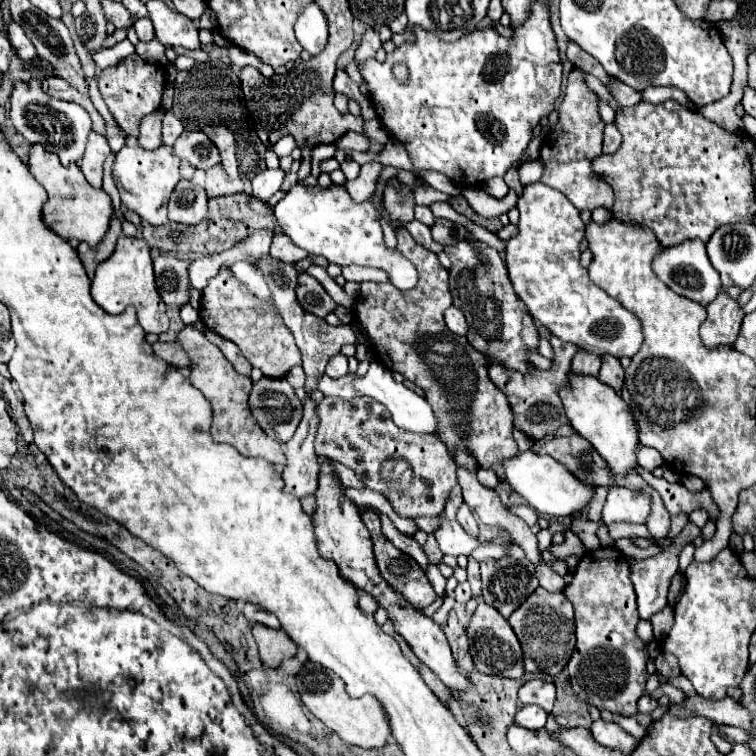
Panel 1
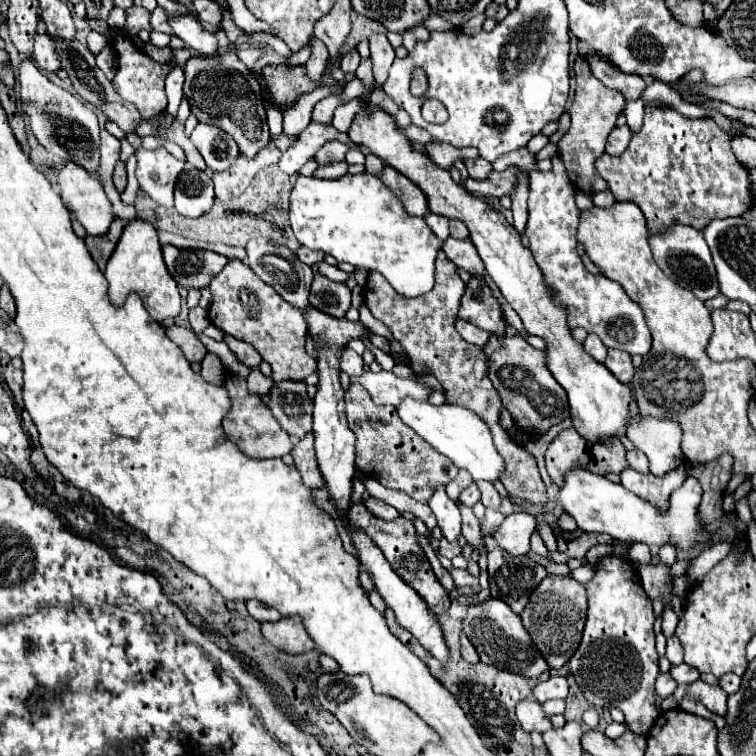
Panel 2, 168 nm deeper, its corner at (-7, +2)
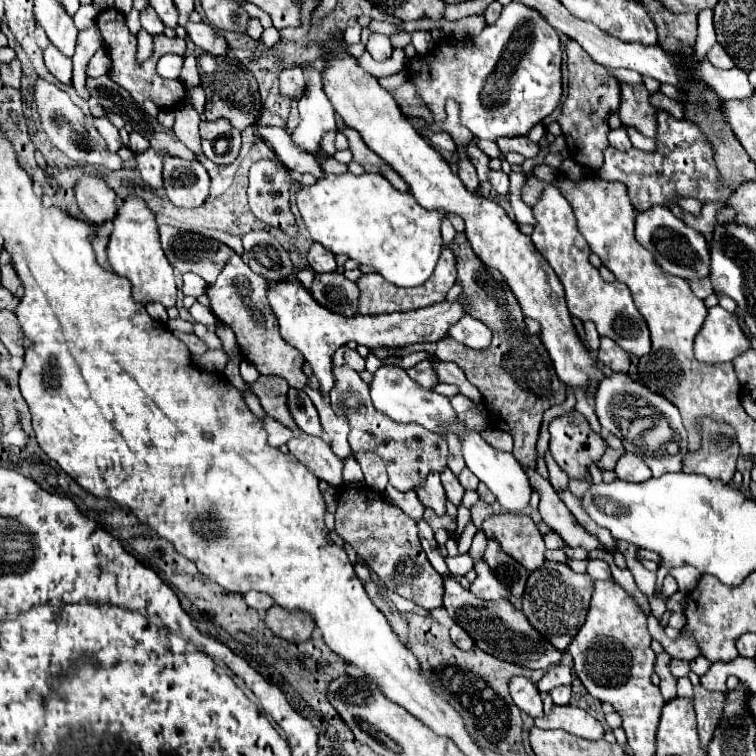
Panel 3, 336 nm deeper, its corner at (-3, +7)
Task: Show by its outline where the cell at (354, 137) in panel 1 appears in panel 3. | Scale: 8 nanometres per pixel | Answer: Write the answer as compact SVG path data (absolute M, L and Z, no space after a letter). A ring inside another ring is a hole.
M336 35L336 41L330 43L326 55L328 69L322 73L322 83L330 103L334 105L334 111L344 119L346 127L356 129L364 143L390 167L394 167L396 173L400 173L400 177L408 183L414 199L424 209L458 213L466 221L466 237L478 259L486 267L500 271L504 285L514 293L524 317L540 323L540 341L546 347L560 381L574 391L582 389L584 393L594 395L606 375L580 341L566 307L562 283L558 281L554 269L550 269L548 261L538 253L538 249L534 249L530 237L520 233L518 225L496 201L470 193L464 187L460 177L452 173L442 155L430 147L430 143L410 125L410 121L406 121L406 117L402 117L392 95L378 85L376 77L358 67L356 59L342 49L340 35Z

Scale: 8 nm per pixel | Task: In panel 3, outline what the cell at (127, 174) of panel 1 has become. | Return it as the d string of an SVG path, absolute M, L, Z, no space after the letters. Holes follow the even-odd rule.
M152 147L136 153L136 163L142 179L152 187L152 189L162 189L162 165L164 165L166 153L164 151L154 151Z

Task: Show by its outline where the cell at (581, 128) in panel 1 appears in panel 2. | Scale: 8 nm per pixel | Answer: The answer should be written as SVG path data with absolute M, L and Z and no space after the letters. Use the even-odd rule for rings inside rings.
M584 56L576 58L574 64L576 70L576 98L572 102L572 106L568 108L568 114L572 116L572 126L570 130L562 136L562 140L558 142L558 152L562 154L562 162L566 166L566 172L572 180L572 184L588 194L596 194L600 190L606 190L606 180L598 174L598 170L594 170L594 162L596 158L600 158L604 154L604 146L608 140L608 134L612 132L612 128L616 126L616 118L618 114L624 110L624 96L618 90L610 90L606 88L590 70L588 62Z

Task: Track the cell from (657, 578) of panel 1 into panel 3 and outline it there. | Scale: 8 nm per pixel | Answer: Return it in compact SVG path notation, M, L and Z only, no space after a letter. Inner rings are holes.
M706 421L706 429L702 429L702 449L698 449L698 453L684 455L682 471L720 479L728 485L736 473L736 459L738 441L734 437L734 429L730 429L730 425Z

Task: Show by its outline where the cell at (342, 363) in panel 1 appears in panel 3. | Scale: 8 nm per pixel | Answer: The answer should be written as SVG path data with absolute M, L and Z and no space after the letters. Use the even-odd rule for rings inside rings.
M346 349L344 359L346 359L346 365L352 367L354 371L362 371L362 369L364 369L364 359L358 355L358 351L354 351L354 349Z

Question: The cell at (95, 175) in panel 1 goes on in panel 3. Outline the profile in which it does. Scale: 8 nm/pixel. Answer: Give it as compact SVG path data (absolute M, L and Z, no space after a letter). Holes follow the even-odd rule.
M106 117L104 119L94 119L94 127L104 137L104 141L106 141L106 145L108 145L110 151L118 151L122 147L122 139L120 139L118 129Z

